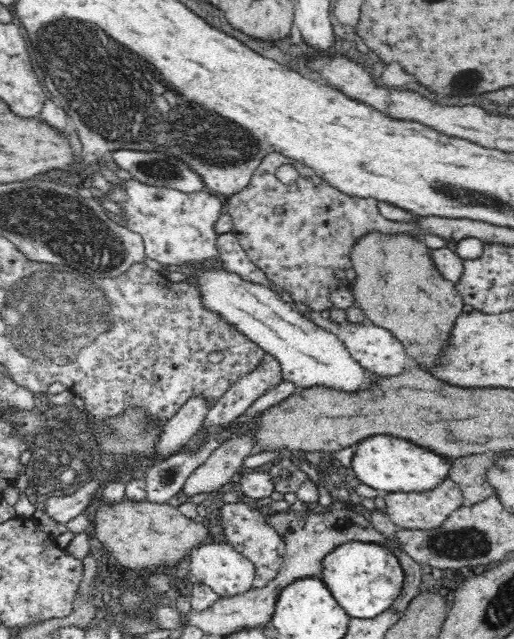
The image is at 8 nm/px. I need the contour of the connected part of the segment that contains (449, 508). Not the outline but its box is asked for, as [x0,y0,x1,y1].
[383,475,463,530]

